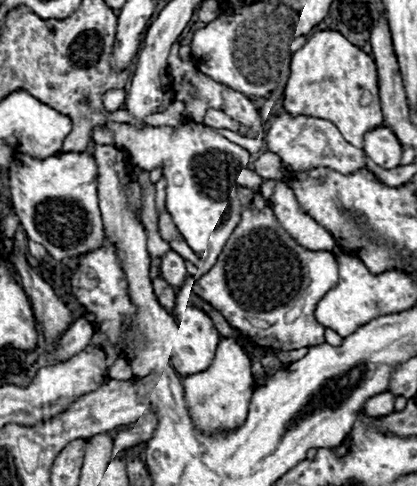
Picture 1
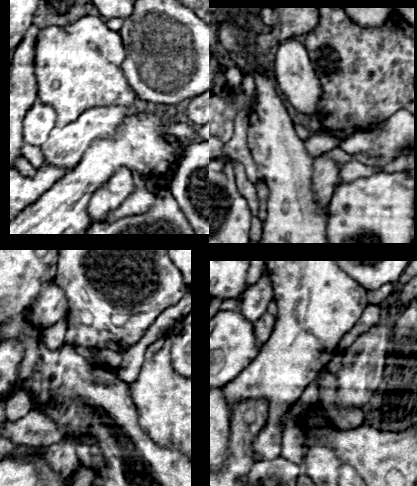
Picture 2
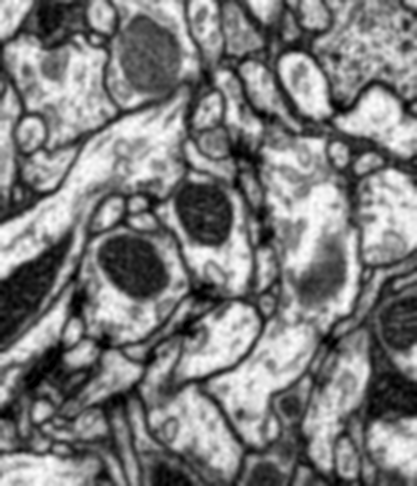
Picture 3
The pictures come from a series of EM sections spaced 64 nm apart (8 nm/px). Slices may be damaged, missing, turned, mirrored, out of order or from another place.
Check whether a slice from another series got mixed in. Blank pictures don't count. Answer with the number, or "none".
none

